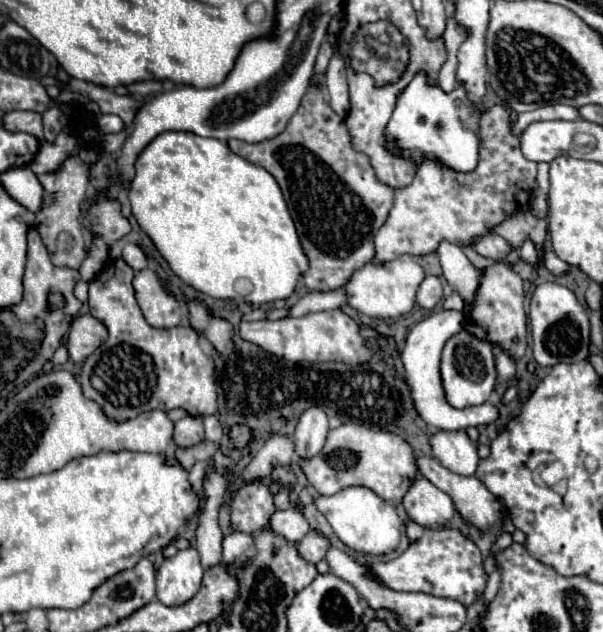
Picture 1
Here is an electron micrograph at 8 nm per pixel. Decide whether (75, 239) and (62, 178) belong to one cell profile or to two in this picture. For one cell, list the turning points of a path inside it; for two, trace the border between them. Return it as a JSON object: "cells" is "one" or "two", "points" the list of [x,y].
{"cells":"one","points":[[65,210]]}

